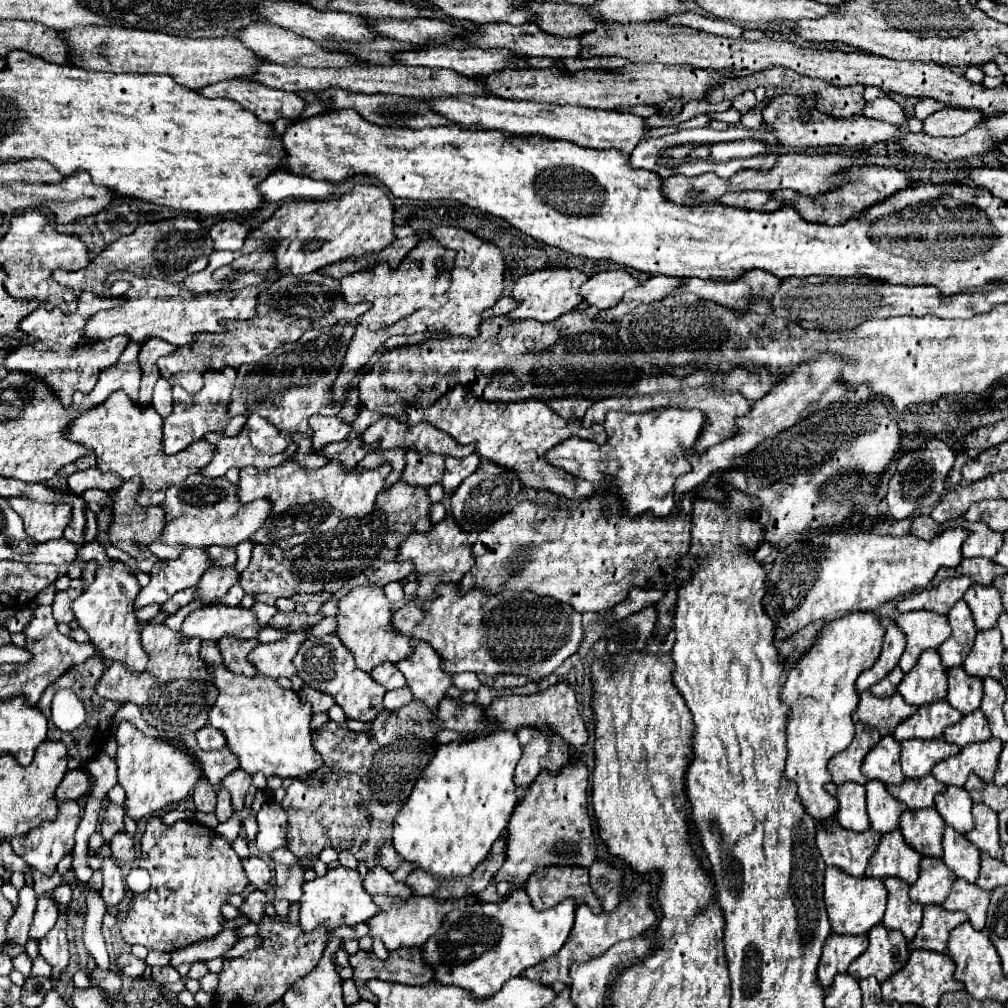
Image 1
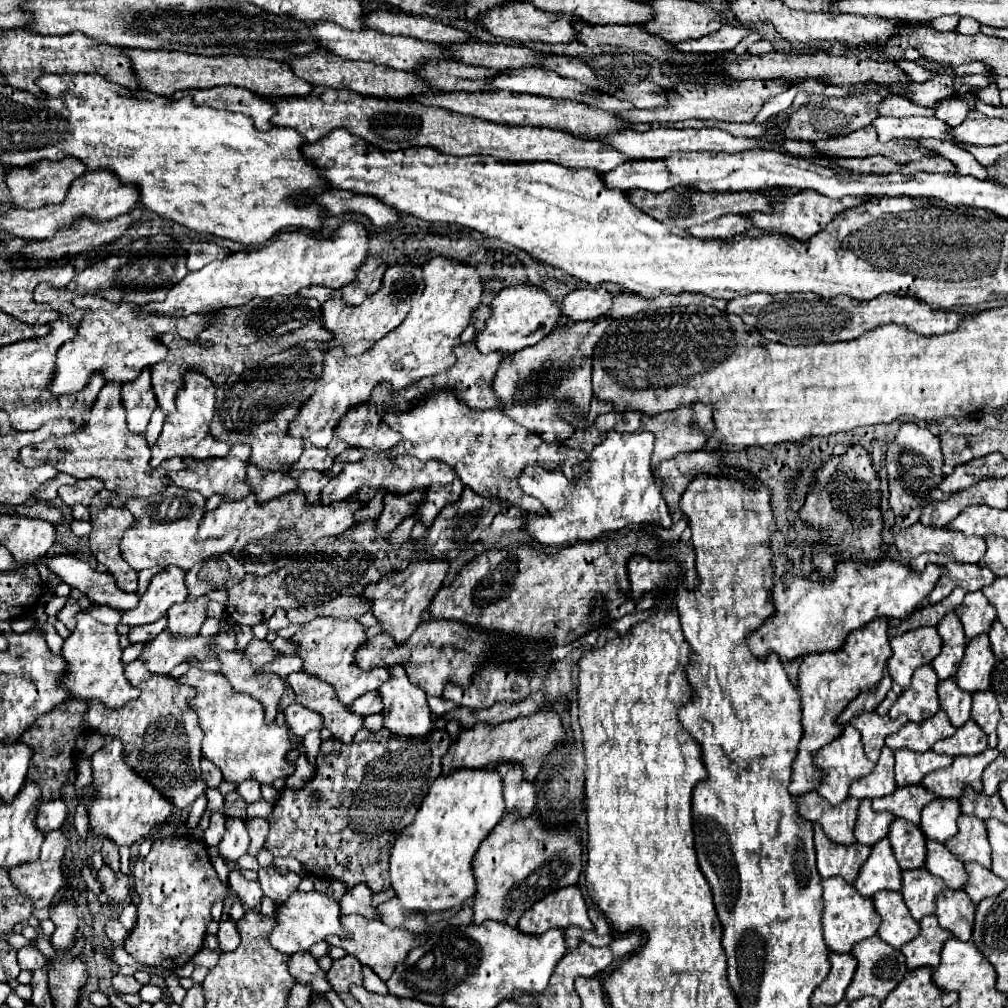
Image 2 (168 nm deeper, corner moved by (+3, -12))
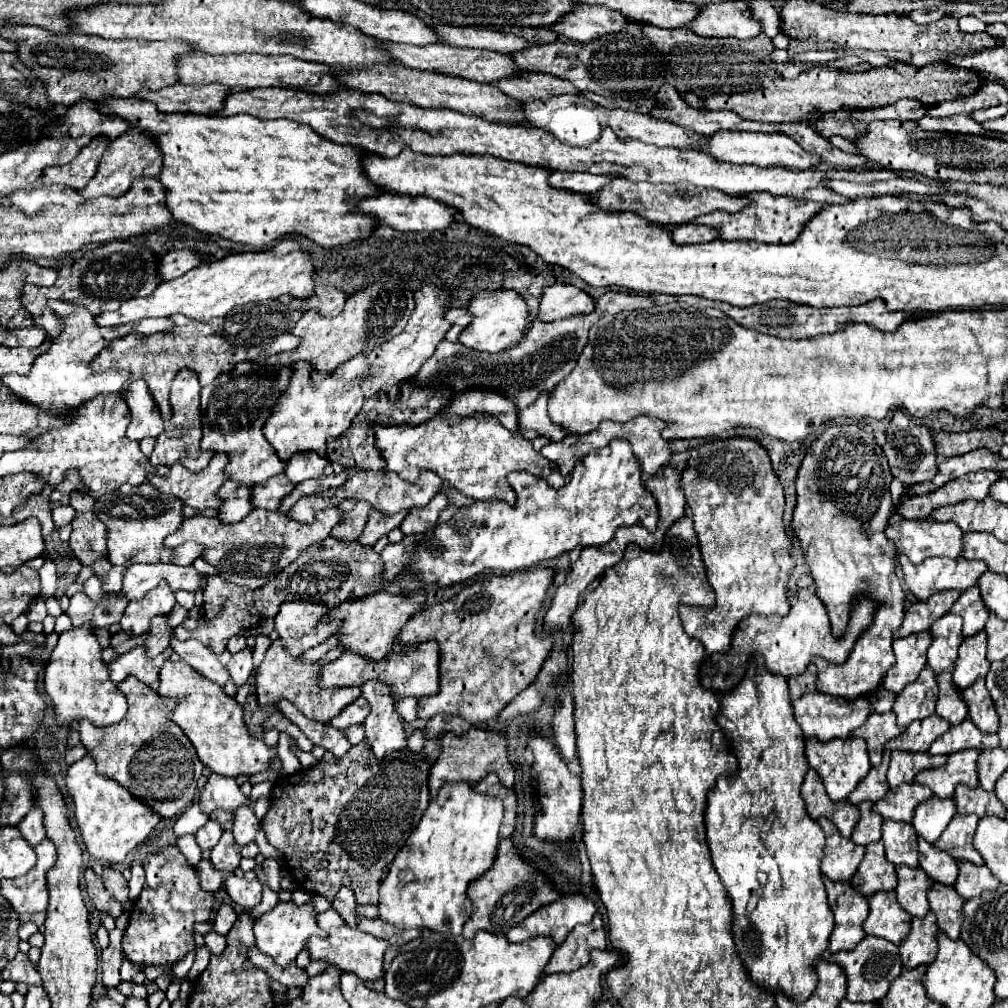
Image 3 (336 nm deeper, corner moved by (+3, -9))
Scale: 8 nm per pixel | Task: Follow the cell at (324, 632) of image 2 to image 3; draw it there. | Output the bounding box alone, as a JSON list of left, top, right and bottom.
[257,638,361,722]

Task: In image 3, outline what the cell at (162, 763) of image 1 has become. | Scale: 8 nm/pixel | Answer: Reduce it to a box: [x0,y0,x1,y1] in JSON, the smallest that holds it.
[65,754,161,864]

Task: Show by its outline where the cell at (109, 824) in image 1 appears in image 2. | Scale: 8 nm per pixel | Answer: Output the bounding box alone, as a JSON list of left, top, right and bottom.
[101,843,119,873]

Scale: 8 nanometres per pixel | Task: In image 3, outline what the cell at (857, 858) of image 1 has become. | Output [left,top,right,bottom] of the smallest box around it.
[817,818,865,882]

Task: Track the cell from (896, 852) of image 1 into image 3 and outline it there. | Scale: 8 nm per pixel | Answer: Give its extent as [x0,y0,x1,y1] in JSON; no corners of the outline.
[851,840,897,896]

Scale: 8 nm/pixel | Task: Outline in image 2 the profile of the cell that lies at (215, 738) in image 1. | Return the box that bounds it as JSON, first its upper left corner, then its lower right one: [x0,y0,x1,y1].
[201,759,223,789]

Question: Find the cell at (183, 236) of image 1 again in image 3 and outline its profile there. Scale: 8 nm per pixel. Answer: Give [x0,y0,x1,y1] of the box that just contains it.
[23,242,163,338]

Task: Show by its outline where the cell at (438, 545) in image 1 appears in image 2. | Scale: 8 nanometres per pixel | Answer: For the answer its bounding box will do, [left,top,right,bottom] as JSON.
[363,559,449,645]

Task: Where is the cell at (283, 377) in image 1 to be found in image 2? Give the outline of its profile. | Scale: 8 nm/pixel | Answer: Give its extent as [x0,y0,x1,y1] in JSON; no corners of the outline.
[209,349,323,471]

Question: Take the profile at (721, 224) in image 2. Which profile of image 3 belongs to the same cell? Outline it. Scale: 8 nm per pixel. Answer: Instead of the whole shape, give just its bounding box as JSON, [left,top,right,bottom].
[673,224,717,244]

